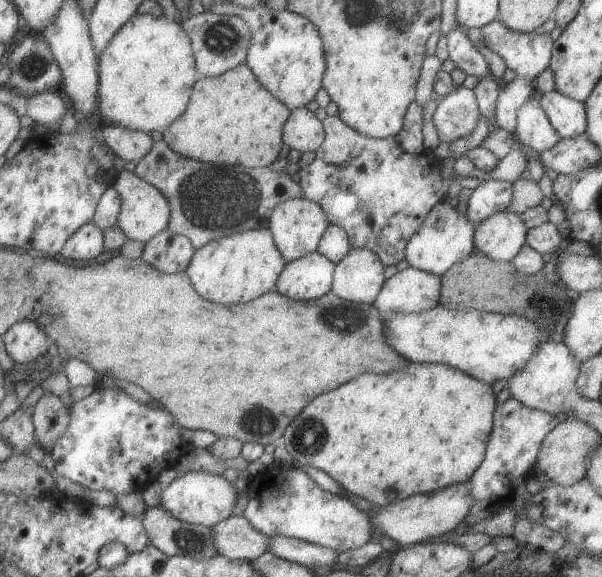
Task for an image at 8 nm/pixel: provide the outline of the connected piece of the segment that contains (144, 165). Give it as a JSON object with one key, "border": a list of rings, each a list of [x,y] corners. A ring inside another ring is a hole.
{"border":[[[164,139],[156,141],[150,153],[136,164],[135,173],[159,188],[171,202],[171,221],[168,228],[176,234],[186,235],[199,249],[209,242],[254,229],[270,229],[275,208],[290,199],[305,196],[303,186],[288,174],[291,146],[284,145],[278,160],[270,166],[248,168],[243,166],[213,165],[178,154]]]}

